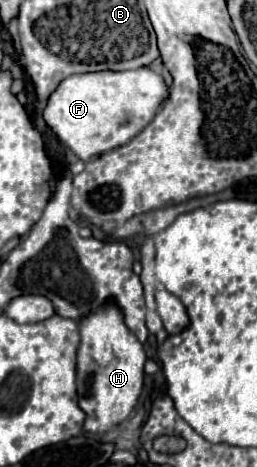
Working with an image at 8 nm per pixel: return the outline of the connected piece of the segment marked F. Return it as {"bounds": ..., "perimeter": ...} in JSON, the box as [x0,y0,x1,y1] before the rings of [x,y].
{"bounds":[43,68,169,162],"perimeter":[[[149,68],[75,74],[63,80],[61,86],[51,94],[43,110],[43,118],[65,146],[87,162],[89,158],[119,148],[137,136],[153,120],[157,108],[167,98],[169,86],[161,74]]]}

